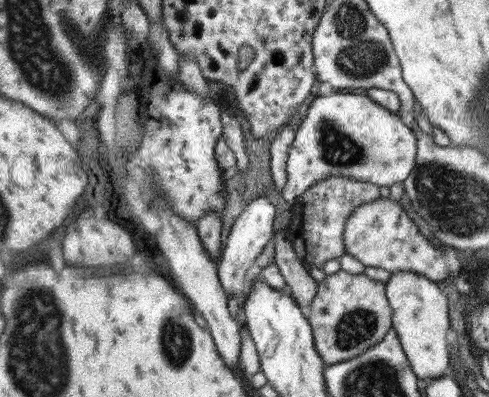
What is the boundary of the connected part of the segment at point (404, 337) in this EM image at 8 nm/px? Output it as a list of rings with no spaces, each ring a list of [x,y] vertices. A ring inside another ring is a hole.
[[[413,271],[392,272],[384,283],[392,309],[392,329],[400,339],[400,345],[409,367],[419,380],[431,380],[445,374],[449,360],[449,336],[447,319],[447,299],[436,282]]]

